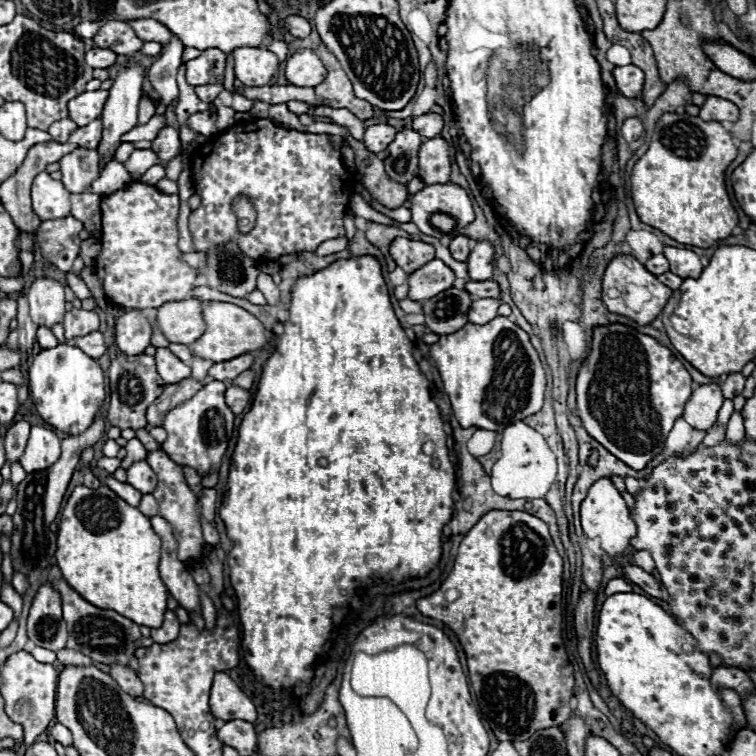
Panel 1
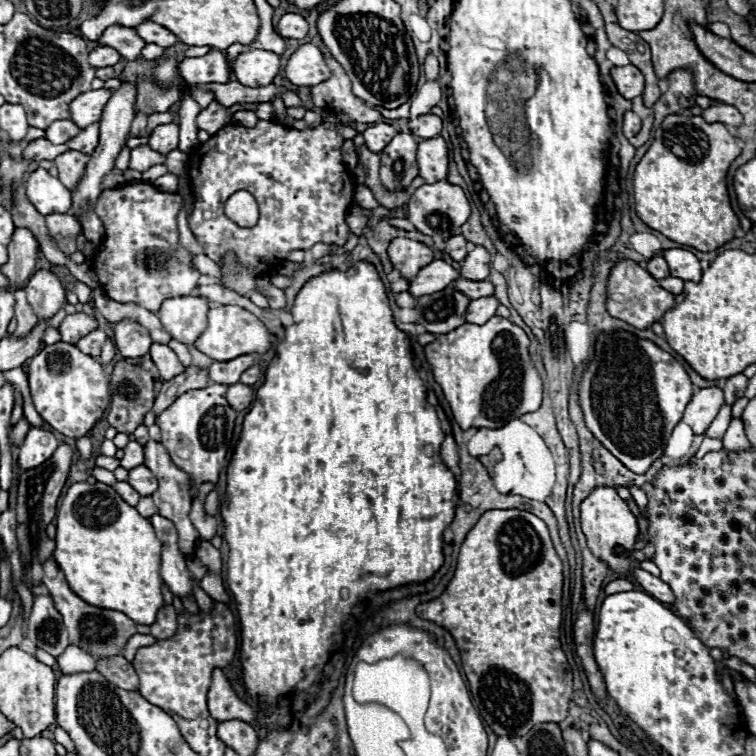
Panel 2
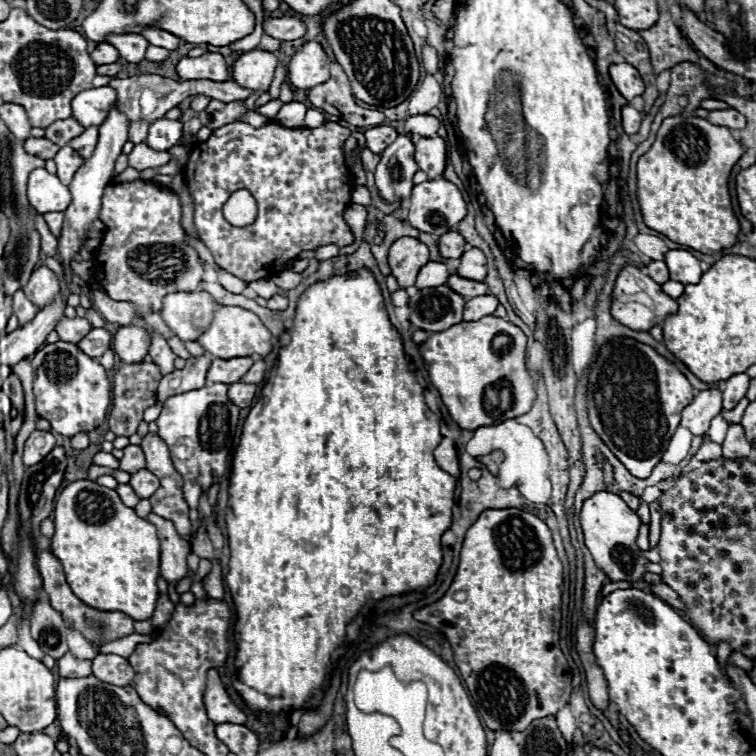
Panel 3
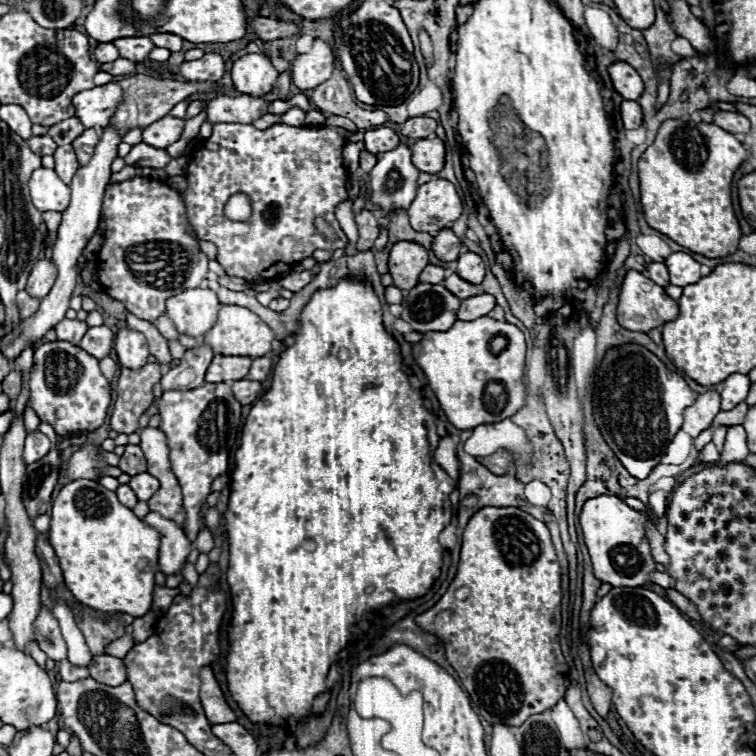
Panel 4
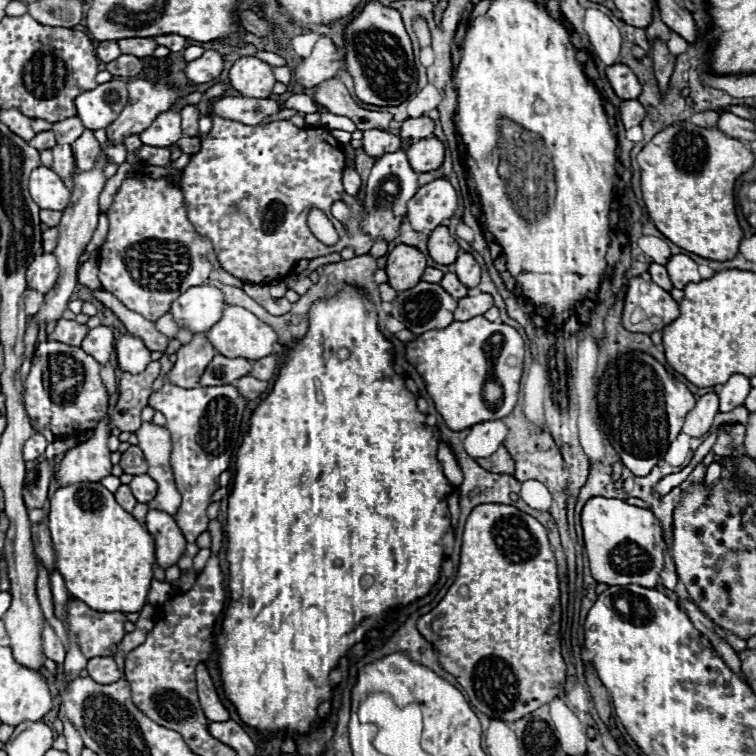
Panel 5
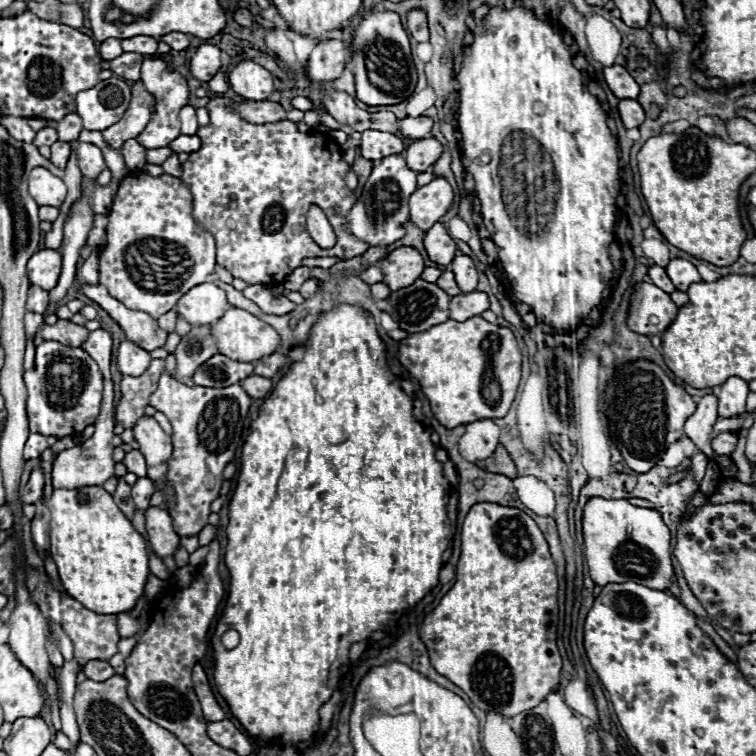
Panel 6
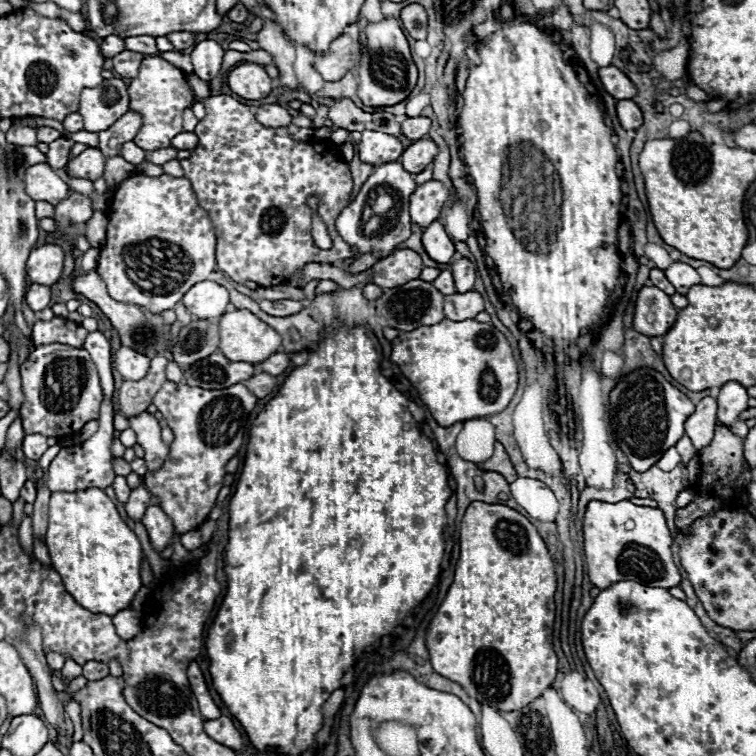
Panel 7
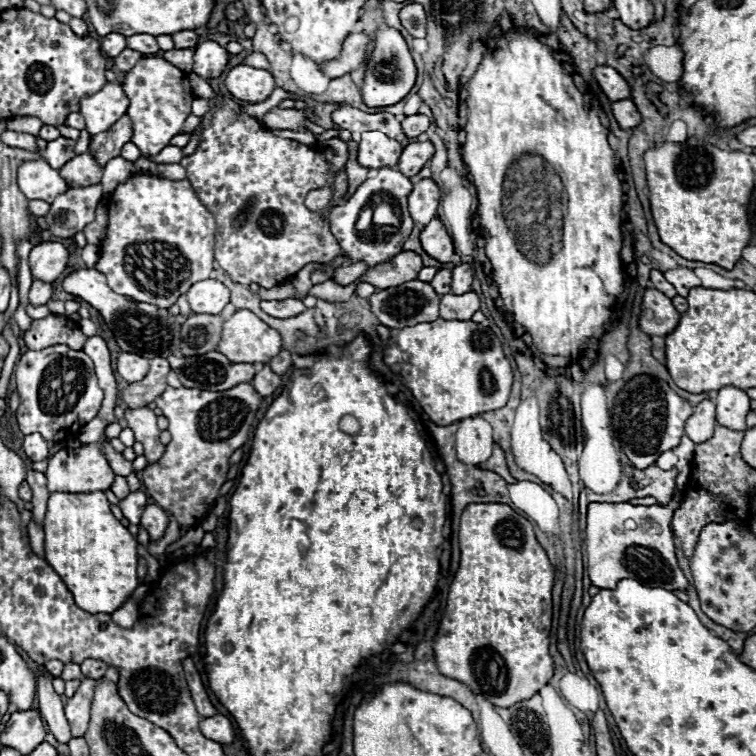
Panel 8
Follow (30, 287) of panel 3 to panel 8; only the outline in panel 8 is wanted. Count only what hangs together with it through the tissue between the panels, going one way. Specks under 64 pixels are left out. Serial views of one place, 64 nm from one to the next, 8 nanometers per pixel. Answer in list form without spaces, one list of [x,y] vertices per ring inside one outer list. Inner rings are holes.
[[[42,242],[30,252],[30,270],[36,280],[54,282],[66,268],[68,250],[60,242]]]

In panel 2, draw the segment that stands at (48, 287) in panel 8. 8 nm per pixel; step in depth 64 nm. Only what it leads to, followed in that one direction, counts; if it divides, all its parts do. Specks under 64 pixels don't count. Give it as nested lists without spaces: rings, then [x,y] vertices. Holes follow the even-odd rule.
[[[22,288],[16,290],[14,296],[16,296],[14,316],[16,316],[16,320],[18,320],[18,328],[16,328],[16,332],[14,332],[12,336],[24,336],[24,334],[28,334],[28,332],[34,328],[34,324],[38,322],[38,318],[34,316],[34,310],[32,310],[30,304],[26,302],[26,294],[24,294]]]

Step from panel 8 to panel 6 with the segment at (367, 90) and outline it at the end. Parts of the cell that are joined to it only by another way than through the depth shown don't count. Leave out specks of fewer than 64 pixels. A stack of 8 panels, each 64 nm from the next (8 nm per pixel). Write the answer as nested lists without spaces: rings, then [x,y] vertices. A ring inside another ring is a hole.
[[[396,12],[366,14],[366,18],[356,28],[352,44],[352,62],[356,78],[356,98],[368,106],[392,106],[404,102],[412,96],[416,86],[416,68],[410,54],[408,34],[402,28],[400,16]]]

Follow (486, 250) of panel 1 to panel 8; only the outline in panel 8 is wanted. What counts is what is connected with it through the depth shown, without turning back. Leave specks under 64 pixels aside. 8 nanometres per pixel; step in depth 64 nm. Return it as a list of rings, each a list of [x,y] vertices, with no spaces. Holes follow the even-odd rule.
[[[458,264],[452,270],[452,292],[470,292],[472,268],[468,264]]]

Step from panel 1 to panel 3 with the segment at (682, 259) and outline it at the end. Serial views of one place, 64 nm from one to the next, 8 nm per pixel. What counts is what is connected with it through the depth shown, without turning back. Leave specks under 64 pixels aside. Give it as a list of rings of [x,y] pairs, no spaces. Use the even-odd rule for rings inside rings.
[[[670,250],[666,252],[664,260],[670,270],[670,280],[678,280],[682,284],[696,284],[702,276],[700,260],[696,260],[686,250]]]

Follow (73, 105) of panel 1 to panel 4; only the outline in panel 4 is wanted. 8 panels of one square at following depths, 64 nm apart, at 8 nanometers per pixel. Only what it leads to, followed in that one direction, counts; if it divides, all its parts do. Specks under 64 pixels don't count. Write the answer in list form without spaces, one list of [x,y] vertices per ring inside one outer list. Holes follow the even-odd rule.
[[[108,82],[104,86],[78,92],[72,104],[76,108],[76,118],[84,124],[84,128],[106,128],[122,100],[124,92],[120,84]]]

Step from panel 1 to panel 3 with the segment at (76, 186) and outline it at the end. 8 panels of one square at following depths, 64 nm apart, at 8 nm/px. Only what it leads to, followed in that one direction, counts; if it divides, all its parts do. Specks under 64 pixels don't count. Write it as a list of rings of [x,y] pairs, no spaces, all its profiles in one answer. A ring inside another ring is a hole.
[[[64,146],[58,150],[58,154],[54,156],[54,162],[58,166],[58,178],[64,182],[64,184],[70,184],[76,170],[84,164],[84,160],[78,156],[76,150],[72,150],[70,146]]]

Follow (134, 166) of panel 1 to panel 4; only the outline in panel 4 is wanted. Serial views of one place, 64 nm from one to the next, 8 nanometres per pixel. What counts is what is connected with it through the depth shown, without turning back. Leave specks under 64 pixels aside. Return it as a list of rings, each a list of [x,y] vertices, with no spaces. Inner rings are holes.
[[[136,144],[132,146],[130,154],[124,158],[126,164],[130,166],[148,166],[148,168],[164,168],[172,158],[166,150],[158,150],[158,148],[152,148],[148,144]]]

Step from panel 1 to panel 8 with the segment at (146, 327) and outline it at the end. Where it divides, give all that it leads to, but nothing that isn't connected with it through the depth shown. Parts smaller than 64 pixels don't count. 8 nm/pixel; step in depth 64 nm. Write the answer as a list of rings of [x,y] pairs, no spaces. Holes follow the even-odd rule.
[[[122,352],[116,360],[116,370],[126,382],[142,380],[142,376],[146,376],[148,372],[148,358],[142,358],[130,352]]]

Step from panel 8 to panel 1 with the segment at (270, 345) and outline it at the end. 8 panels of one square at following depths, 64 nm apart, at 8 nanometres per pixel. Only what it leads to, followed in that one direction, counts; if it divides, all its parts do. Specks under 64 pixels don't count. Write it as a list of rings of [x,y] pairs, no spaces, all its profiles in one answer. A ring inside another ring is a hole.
[[[210,302],[204,308],[204,318],[206,318],[206,332],[194,344],[190,344],[190,350],[194,356],[208,358],[212,362],[226,362],[236,356],[248,354],[252,350],[260,350],[268,342],[264,336],[262,322],[236,304]]]

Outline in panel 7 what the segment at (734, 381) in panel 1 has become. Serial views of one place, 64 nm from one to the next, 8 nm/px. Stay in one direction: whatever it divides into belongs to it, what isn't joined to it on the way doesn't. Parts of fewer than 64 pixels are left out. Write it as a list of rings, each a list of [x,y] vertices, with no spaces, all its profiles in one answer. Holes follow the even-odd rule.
[[[726,382],[720,388],[718,396],[718,422],[728,426],[734,434],[740,438],[746,438],[746,426],[740,420],[740,414],[748,410],[748,394],[746,388],[740,386],[738,382]]]

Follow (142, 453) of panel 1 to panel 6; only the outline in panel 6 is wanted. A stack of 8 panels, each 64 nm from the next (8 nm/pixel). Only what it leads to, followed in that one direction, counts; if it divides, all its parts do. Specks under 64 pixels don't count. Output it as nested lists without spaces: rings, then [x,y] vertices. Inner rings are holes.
[[[130,452],[124,460],[122,460],[122,464],[130,470],[130,472],[134,472],[136,476],[146,476],[146,462],[144,462],[144,456],[140,454],[140,452]]]

